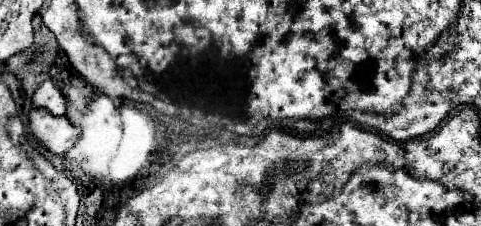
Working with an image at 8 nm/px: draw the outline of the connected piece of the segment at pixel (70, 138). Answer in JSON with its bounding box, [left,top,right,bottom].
[29,110,79,154]

